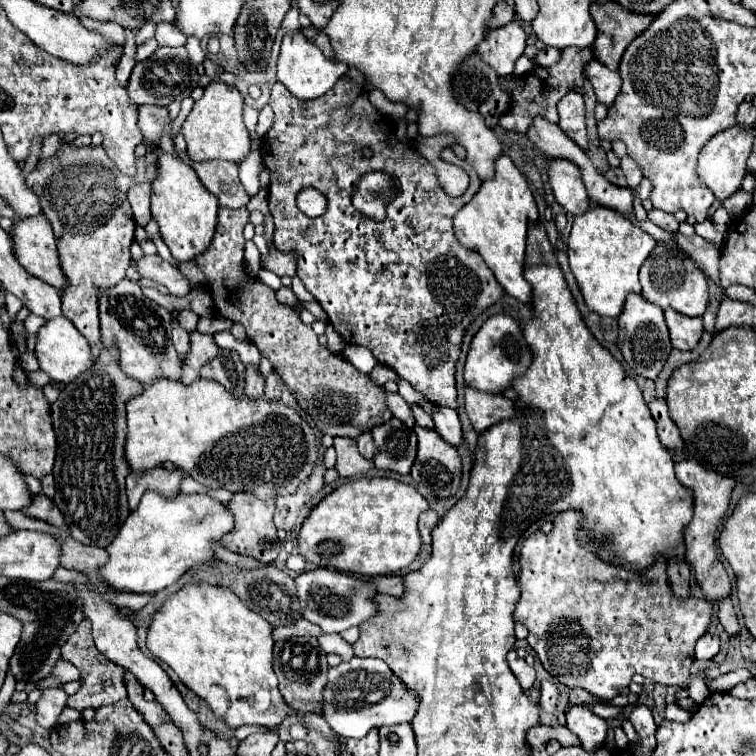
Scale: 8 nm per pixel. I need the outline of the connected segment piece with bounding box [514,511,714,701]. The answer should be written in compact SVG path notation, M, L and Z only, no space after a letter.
M564 511L564 513L558 513L554 517L554 529L550 533L542 533L542 531L536 531L532 533L524 545L522 545L522 551L520 551L520 575L516 577L518 581L518 587L520 587L520 601L516 605L516 611L514 611L514 621L516 623L524 623L528 627L528 645L536 651L536 655L540 657L544 669L554 677L558 679L562 685L566 687L582 687L586 689L588 693L592 693L594 697L598 699L604 699L604 701L610 701L614 699L616 695L620 695L620 691L624 687L628 687L628 683L632 681L632 675L634 673L640 673L656 683L664 683L664 685L682 685L688 681L688 675L690 675L690 665L694 661L694 645L696 645L696 639L702 637L710 625L710 619L712 619L712 603L706 601L706 599L678 599L672 595L672 589L668 585L668 579L666 579L666 563L660 559L654 567L650 567L648 571L642 571L640 575L634 573L634 571L626 571L622 567L614 567L614 565L608 565L604 561L600 561L586 545L580 545L578 539L576 539L576 525L578 525L578 513L576 511Z

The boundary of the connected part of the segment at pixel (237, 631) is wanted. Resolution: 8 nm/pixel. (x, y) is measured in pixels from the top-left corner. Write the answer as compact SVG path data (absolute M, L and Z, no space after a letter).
M188 583L176 595L168 597L162 609L154 615L148 629L148 649L152 655L168 663L180 681L202 697L216 717L224 719L230 727L262 725L276 729L288 717L288 705L278 691L278 679L272 669L272 625L266 623L258 613L250 611L230 589L212 587L208 583Z

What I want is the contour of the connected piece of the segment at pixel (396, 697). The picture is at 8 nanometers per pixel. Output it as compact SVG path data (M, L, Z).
M354 657L348 663L330 667L328 685L324 693L324 719L342 739L362 739L370 729L382 725L410 723L418 709L418 695L410 691L390 671L382 659Z

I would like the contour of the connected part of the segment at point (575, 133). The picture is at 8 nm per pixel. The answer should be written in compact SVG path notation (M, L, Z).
M568 91L560 103L558 103L558 115L560 115L560 129L582 149L588 149L588 137L586 137L586 123L584 123L584 99L576 91Z

